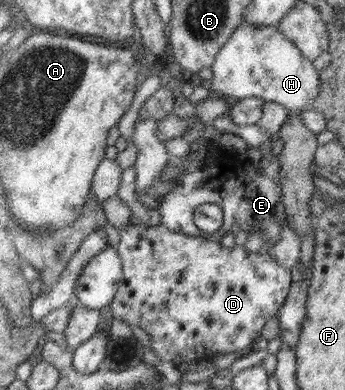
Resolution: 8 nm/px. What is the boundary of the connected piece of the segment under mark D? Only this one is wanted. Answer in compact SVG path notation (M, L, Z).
M163 223L157 226L126 225L120 231L119 246L117 246L118 256L121 258L123 276L118 284L118 291L110 304L114 318L119 318L125 324L137 325L143 328L151 337L153 352L161 362L173 362L176 367L180 364L195 363L202 359L212 358L221 353L242 353L251 346L251 342L260 336L261 329L268 320L275 319L285 302L288 290L291 286L290 269L281 267L269 252L252 253L245 246L235 245L233 248L223 247L220 241L210 241L198 236L186 235L180 232L169 230Z

